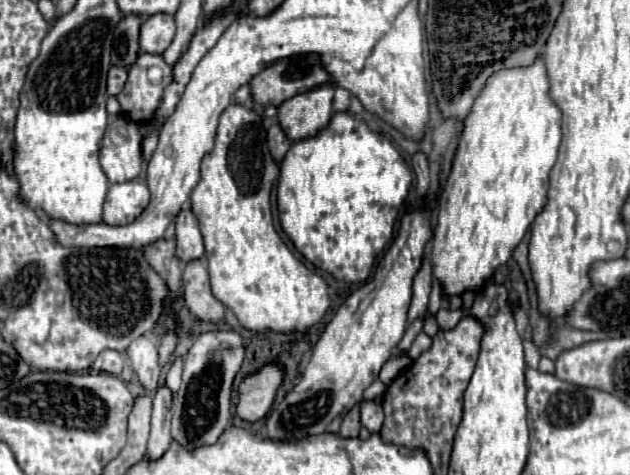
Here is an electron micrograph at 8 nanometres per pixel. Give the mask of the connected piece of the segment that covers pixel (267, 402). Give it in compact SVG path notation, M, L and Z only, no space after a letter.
M267 365L259 373L249 375L239 385L237 415L245 421L263 419L273 405L275 393L283 383L283 369L279 365Z

